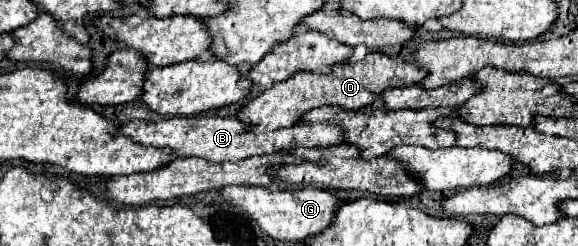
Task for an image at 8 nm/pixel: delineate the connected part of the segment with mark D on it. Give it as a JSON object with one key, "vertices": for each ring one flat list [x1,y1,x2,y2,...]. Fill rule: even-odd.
{"vertices":[[369,52,359,62,343,62,331,66,329,74,319,72,295,72,283,82,275,82,273,88,261,92,257,98,243,104,237,112,237,120,251,126,255,132,269,132,277,128,293,126,303,112,317,106,339,106,343,110,359,110,367,104,373,104,377,96,387,88,413,86,423,80,425,70,413,64,405,64,397,58,389,58,383,52]]}

